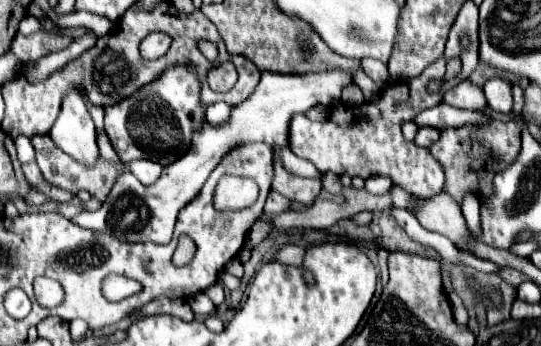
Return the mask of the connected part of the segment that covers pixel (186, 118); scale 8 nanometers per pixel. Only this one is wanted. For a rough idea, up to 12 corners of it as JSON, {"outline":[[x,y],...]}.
{"outline":[[194,69],[104,109],[124,163],[170,165],[204,119]]}

